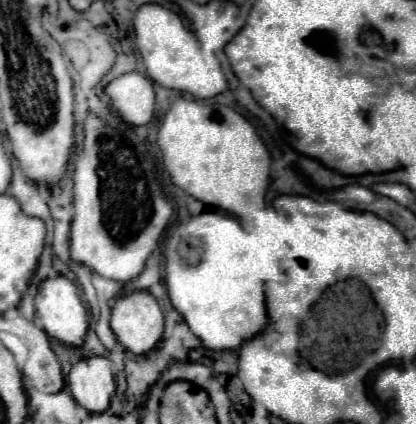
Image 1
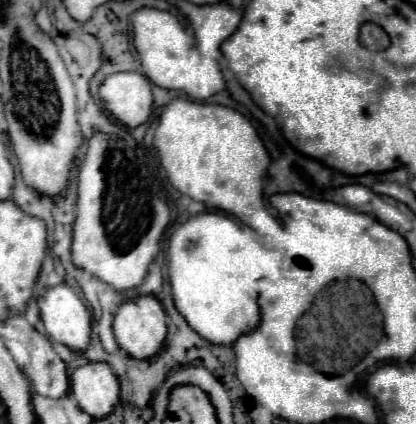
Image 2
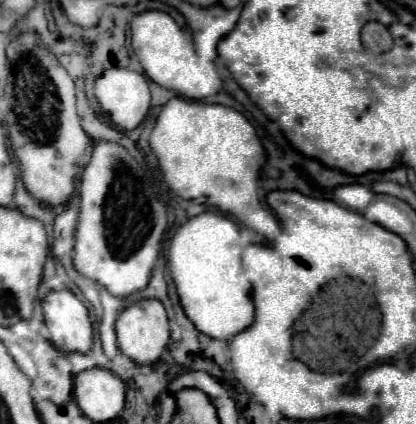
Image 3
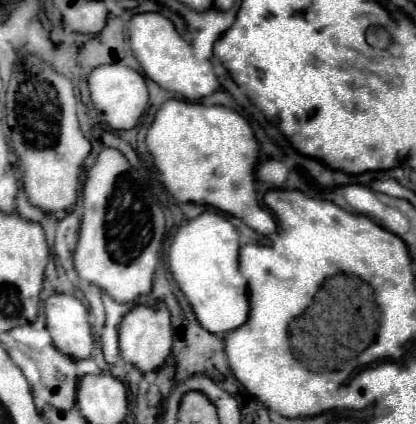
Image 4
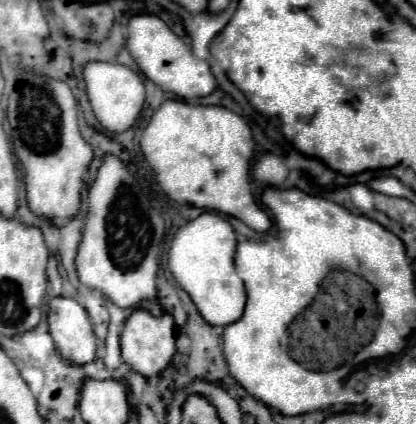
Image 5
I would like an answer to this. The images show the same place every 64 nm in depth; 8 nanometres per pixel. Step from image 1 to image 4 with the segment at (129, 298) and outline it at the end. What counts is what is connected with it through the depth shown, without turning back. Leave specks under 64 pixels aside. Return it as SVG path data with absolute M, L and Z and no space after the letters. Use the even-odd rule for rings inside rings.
M156 302L156 306L134 306L120 322L118 340L120 340L120 354L126 362L134 364L138 370L154 370L158 368L172 350L172 326L170 326L170 312L164 302Z

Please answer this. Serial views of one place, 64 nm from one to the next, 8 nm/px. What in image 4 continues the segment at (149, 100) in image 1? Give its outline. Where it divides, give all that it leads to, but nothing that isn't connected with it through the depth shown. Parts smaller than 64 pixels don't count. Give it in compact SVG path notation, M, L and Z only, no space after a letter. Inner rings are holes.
M122 64L98 66L96 70L92 70L88 84L90 84L90 96L92 96L96 110L102 114L102 120L112 130L130 130L138 124L140 116L144 114L148 106L148 88L146 88L146 80L142 74Z

